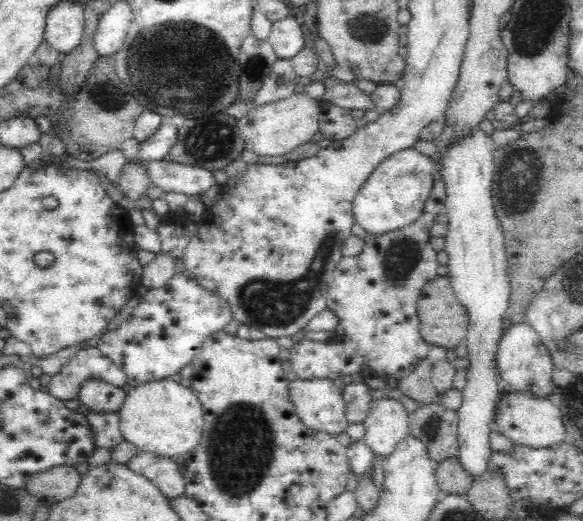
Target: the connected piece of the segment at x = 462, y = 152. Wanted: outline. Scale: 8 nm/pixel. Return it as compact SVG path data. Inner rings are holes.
M480 128L470 134L469 138L462 138L454 142L452 150L445 155L442 174L446 182L446 207L444 213L449 220L448 233L445 236L445 250L448 254L448 277L453 287L454 295L463 308L466 308L469 317L466 351L468 367L466 367L466 385L462 388L462 405L457 409L457 458L463 465L463 470L472 481L487 472L486 459L490 455L489 433L493 429L494 407L500 395L498 381L500 373L497 367L497 351L499 340L503 337L504 314L509 306L511 296L511 283L508 275L508 255L506 254L504 231L497 219L497 211L492 200L492 187L494 177L494 152L497 146L493 139L484 134Z

